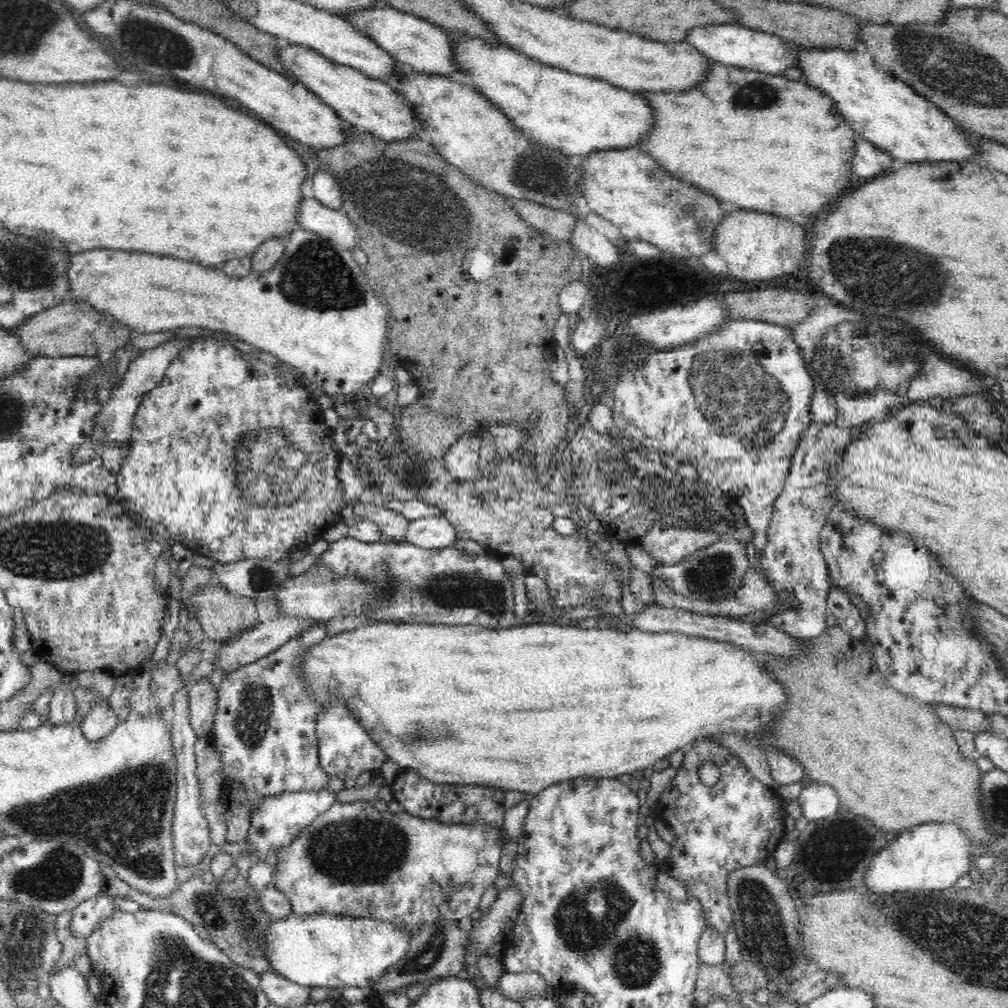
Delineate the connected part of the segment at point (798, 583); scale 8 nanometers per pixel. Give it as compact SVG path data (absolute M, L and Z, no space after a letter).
M812 421L799 440L798 448L794 451L794 458L790 465L790 474L785 480L783 491L776 498L774 513L768 527L768 544L761 552L762 558L759 559L760 573L773 587L791 588L795 592L798 602L796 608L784 610L769 623L775 624L776 628L797 638L817 639L827 631L826 618L829 615L827 600L832 587L832 578L828 574L829 568L821 551L820 530L826 524L827 516L830 515L831 510L837 504L835 502L835 490L837 489L835 474L840 471L839 466L845 457L845 448L852 441L858 440L859 436L863 435L870 425L872 425L872 422L867 423L864 427L856 427L853 432L855 437L852 437L846 430L838 428L835 424L822 425Z

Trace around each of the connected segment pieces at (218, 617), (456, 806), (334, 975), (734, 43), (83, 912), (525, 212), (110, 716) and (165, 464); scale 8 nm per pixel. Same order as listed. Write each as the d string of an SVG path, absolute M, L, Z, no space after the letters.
M210 583L193 597L184 600L184 603L188 610L188 618L196 616L201 621L207 639L220 643L229 641L243 632L247 633L249 628L261 623L256 610L256 601L248 596L229 593L221 585Z
M403 769L395 777L389 779L386 794L401 804L404 811L413 813L414 816L433 817L434 820L442 821L488 820L496 825L502 825L508 808L523 801L526 795L518 791L505 792L488 785L435 784L422 777L414 769Z
M292 914L269 928L267 957L276 973L302 986L372 988L382 972L404 958L414 934L409 924L368 916Z
M709 24L694 28L689 32L687 40L696 48L701 49L709 60L736 66L739 69L754 69L758 72L777 75L790 68L797 68L797 64L801 62L800 50L802 48L793 44L792 41L783 40L776 34L749 29L740 24Z
M104 892L86 900L72 910L69 930L77 938L86 938L103 917L119 909L115 899Z
M510 199L519 216L538 231L548 234L554 240L572 245L577 217L573 212L554 210L540 204L526 202L526 199Z
M108 696L95 701L92 709L81 723L86 739L97 742L111 734L119 722L117 718L116 712L110 710Z
M210 335L207 340L196 338L186 348L179 350L177 358L171 362L167 372L164 373L164 380L154 390L145 394L142 404L138 407L132 436L126 444L129 447L129 453L121 469L116 473L117 500L122 508L130 514L140 514L150 525L159 524L163 531L169 532L169 536L174 541L182 543L193 553L206 556L216 563L263 557L278 561L280 557L290 555L322 539L329 528L341 522L341 512L344 508L343 483L336 478L338 494L330 494L334 492L332 488L328 488L328 494L324 494L326 480L330 482L330 478L335 476L335 468L330 468L330 464L334 464L337 469L341 455L336 454L330 445L333 429L326 425L323 410L317 402L315 393L307 390L296 380L286 379L278 368L260 359L252 360L250 355L243 355L228 341L228 338L210 337Z

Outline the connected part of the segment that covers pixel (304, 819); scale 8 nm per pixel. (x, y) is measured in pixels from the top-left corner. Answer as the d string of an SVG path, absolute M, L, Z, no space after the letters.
M328 787L322 789L306 789L300 792L289 792L276 798L266 799L261 807L250 816L250 826L247 840L252 843L254 852L246 853L251 859L252 864L265 860L269 851L285 848L290 845L302 828L310 826L320 814L326 812L334 803L336 803L336 794Z

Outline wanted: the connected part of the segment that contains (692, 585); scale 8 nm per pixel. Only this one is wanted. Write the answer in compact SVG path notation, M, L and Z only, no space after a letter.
M722 539L706 548L697 550L692 556L682 559L677 565L658 567L649 576L668 576L673 584L674 592L684 596L710 596L711 600L718 602L720 598L736 592L744 580L746 570L751 568L746 549L738 540Z

